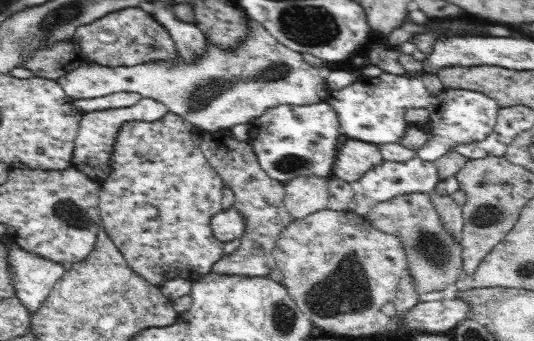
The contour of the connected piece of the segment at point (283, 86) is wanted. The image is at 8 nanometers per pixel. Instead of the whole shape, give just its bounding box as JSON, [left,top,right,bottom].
[56,20,332,132]

